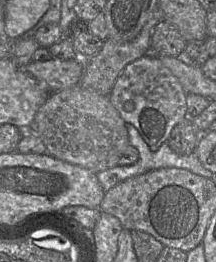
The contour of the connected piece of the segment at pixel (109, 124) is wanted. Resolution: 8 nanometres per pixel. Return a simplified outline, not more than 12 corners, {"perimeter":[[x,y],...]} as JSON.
{"perimeter":[[79,84],[31,122],[47,154],[93,173],[130,145],[109,97]]}

